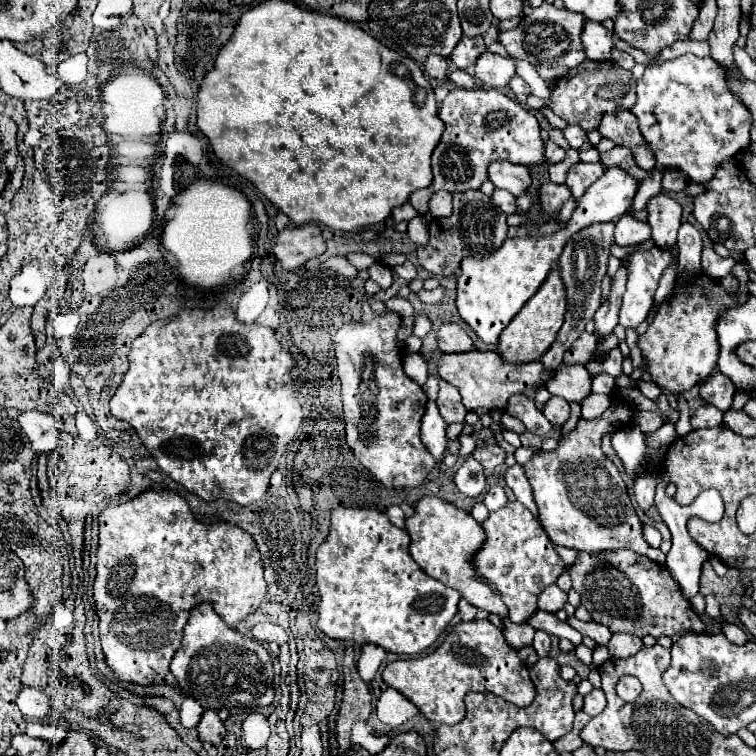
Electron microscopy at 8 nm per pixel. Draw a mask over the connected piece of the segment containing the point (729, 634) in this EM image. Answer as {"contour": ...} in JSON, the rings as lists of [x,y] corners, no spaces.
{"contour":[[[724,624],[724,636],[726,636],[730,642],[734,642],[736,646],[744,646],[744,644],[748,642],[746,632],[744,632],[742,628],[734,626],[734,624]]]}

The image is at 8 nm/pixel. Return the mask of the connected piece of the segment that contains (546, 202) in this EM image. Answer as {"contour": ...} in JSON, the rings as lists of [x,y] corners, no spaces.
{"contour":[[[544,180],[540,186],[540,194],[538,194],[538,202],[542,212],[556,216],[560,206],[570,198],[570,190],[564,184],[554,184],[554,182]]]}

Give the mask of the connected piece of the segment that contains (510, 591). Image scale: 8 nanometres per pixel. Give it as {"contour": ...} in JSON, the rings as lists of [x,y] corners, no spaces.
{"contour":[[[508,502],[504,508],[490,512],[490,516],[482,522],[482,528],[486,540],[474,554],[474,572],[476,576],[488,580],[502,594],[502,602],[508,606],[510,620],[516,624],[526,624],[538,612],[536,602],[542,594],[542,588],[556,584],[558,576],[568,568],[546,536],[542,524],[520,502]]]}

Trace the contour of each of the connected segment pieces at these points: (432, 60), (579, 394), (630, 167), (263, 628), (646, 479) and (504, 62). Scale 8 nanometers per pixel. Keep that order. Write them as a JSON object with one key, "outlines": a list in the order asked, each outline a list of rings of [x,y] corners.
{"outlines":[[[[430,56],[424,64],[424,70],[438,80],[446,80],[446,68],[448,68],[448,60],[444,60],[442,56]]],[[[560,364],[546,382],[552,396],[562,396],[568,402],[582,402],[590,394],[590,384],[590,374],[582,364]]],[[[614,146],[610,152],[602,154],[602,164],[604,164],[606,168],[610,168],[610,166],[622,166],[624,170],[628,170],[628,172],[630,172],[632,176],[636,176],[638,180],[644,180],[644,178],[648,176],[648,172],[646,172],[646,170],[642,170],[642,168],[638,168],[638,166],[636,166],[634,156],[632,156],[630,148]]],[[[256,624],[256,626],[252,628],[252,636],[254,636],[254,640],[258,640],[258,642],[268,642],[268,644],[274,642],[274,644],[278,644],[278,646],[282,646],[282,644],[288,642],[286,630],[280,628],[278,624]]],[[[640,474],[638,476],[638,480],[634,482],[634,494],[636,494],[636,502],[638,502],[638,506],[644,510],[644,512],[648,512],[648,508],[652,506],[652,500],[654,500],[654,486],[656,486],[656,482],[654,482],[654,478],[648,474]]],[[[486,50],[474,64],[474,78],[488,88],[506,88],[514,70],[514,62],[508,56],[498,56]]]]}

